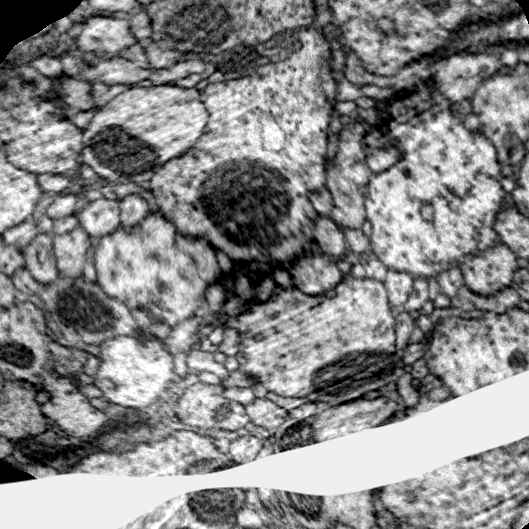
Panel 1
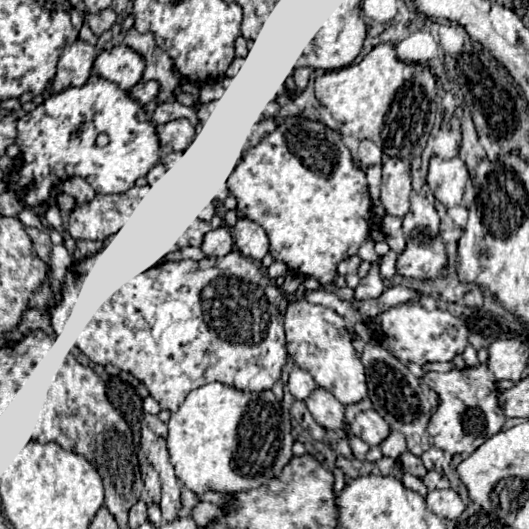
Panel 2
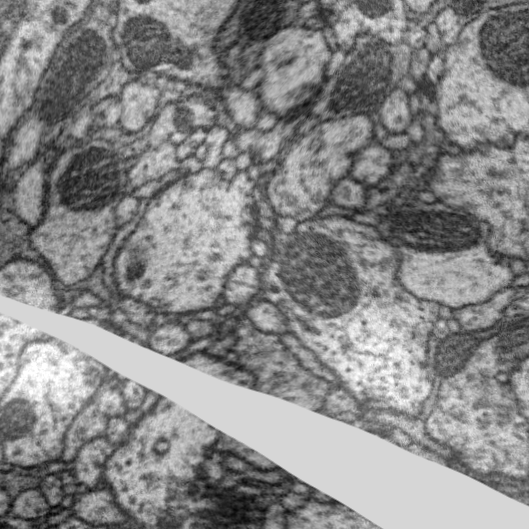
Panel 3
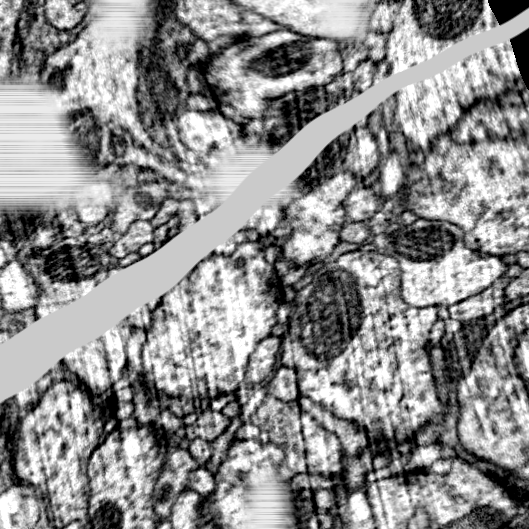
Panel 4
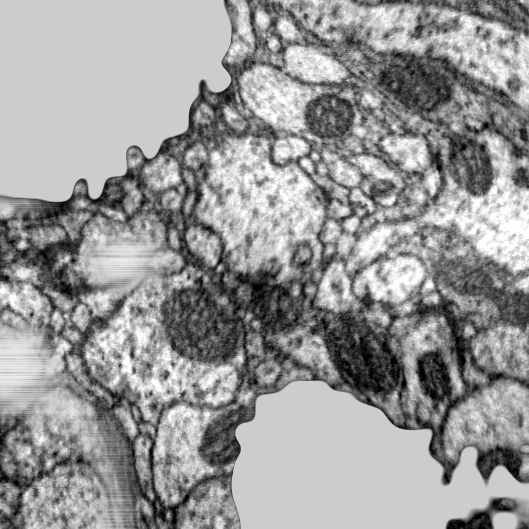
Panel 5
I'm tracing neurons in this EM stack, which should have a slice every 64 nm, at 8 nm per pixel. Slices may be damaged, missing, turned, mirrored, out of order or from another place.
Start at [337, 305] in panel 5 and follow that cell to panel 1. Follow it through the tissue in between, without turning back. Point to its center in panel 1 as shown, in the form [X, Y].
[198, 361]

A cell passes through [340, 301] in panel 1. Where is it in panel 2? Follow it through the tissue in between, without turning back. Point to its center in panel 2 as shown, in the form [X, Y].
[301, 186]

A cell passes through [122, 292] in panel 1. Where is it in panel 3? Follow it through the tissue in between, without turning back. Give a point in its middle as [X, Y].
[305, 174]

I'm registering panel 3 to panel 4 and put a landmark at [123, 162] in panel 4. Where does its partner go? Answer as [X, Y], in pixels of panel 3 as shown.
[180, 73]

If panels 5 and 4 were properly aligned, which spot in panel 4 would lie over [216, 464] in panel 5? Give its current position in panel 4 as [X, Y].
[450, 243]

